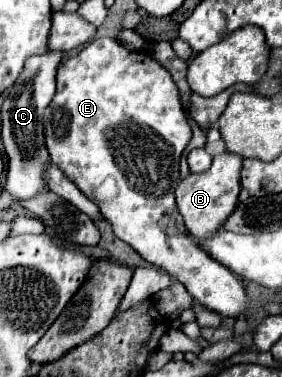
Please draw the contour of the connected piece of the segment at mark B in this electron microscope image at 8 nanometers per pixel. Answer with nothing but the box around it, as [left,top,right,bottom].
[176,151,244,239]

